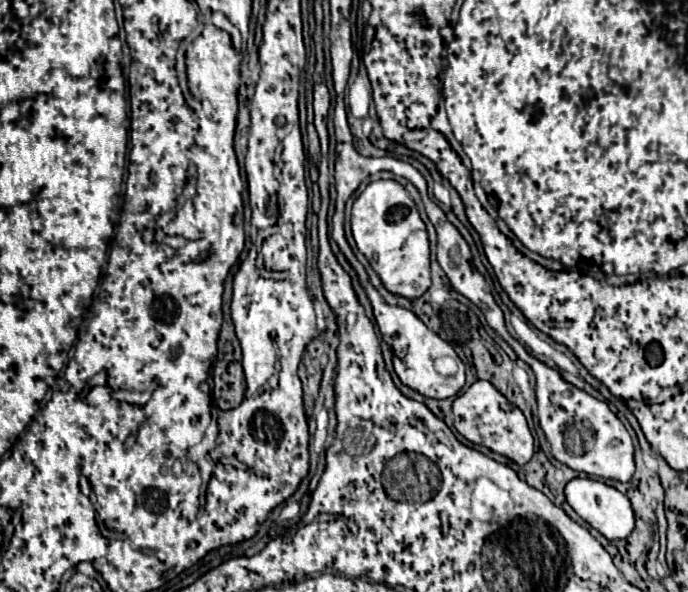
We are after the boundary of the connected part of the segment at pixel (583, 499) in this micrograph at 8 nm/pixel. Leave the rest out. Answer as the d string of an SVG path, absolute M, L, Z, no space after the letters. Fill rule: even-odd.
M572 478L564 488L564 496L566 496L566 502L574 508L574 512L608 540L626 538L634 530L634 512L632 512L630 500L622 492L618 492L616 488L604 482L598 482L592 478Z

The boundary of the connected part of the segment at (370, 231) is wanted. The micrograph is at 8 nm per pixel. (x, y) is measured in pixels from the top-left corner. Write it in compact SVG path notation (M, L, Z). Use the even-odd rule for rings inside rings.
M396 180L370 182L354 200L352 234L358 250L378 272L386 290L404 298L420 298L430 288L430 250L426 226L414 200L402 184Z

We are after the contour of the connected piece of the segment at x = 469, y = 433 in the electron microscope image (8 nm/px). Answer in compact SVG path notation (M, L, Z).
M476 380L466 392L456 396L452 402L452 414L454 428L472 444L482 444L520 466L532 458L534 438L524 414L516 406L512 406L488 380Z

